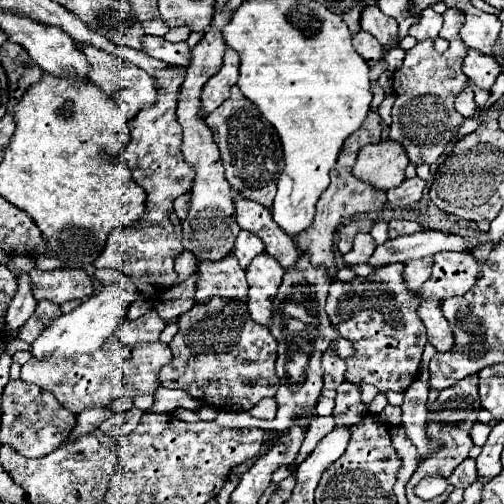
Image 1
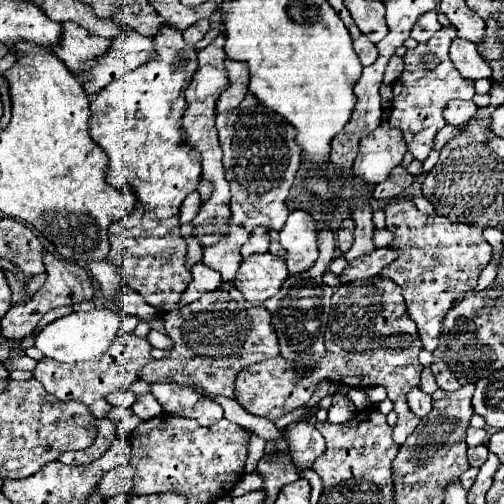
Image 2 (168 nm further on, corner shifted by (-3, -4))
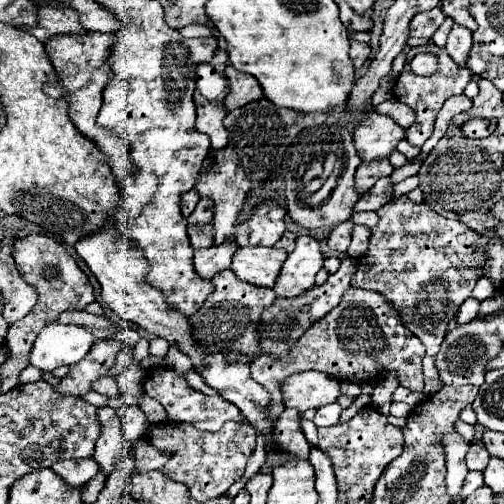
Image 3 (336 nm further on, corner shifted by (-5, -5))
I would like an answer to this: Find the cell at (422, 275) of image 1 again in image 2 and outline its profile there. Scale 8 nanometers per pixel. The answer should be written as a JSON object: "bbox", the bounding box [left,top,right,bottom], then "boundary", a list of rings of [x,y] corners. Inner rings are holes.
{"bbox":[378,196,492,352],"boundary":[[[404,196],[392,200],[384,208],[384,214],[386,228],[394,232],[394,240],[388,246],[400,250],[400,258],[384,266],[378,276],[396,282],[402,288],[406,310],[416,322],[420,340],[424,344],[422,348],[434,352],[442,334],[442,320],[446,312],[466,292],[474,290],[480,272],[492,258],[492,246],[484,240],[480,226],[458,224],[444,216],[428,216]]]}

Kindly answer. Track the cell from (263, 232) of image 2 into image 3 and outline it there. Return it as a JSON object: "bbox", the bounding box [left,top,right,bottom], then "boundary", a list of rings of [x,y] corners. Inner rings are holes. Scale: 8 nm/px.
{"bbox":[238,201,284,247],"boundary":[[[276,201],[256,207],[254,215],[238,227],[238,247],[272,247],[280,241],[284,227],[284,209]]]}

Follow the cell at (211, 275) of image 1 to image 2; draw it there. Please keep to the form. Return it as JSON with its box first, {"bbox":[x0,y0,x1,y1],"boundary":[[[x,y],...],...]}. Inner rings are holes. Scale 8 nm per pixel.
{"bbox":[204,94,302,282],"boundary":[[[248,94],[238,108],[230,110],[230,112],[222,112],[216,116],[216,128],[220,134],[220,148],[224,152],[224,170],[226,170],[226,178],[230,184],[230,230],[228,230],[228,238],[224,238],[224,242],[218,242],[216,246],[208,246],[204,248],[204,264],[218,270],[222,274],[224,282],[232,282],[234,274],[242,262],[240,258],[240,246],[248,240],[250,232],[256,226],[266,226],[272,230],[282,230],[286,218],[288,218],[288,208],[284,204],[288,190],[296,178],[296,172],[302,164],[302,154],[300,154],[300,146],[296,142],[296,130],[292,130],[290,122],[284,122],[278,114],[268,112],[268,108],[254,96]]]}

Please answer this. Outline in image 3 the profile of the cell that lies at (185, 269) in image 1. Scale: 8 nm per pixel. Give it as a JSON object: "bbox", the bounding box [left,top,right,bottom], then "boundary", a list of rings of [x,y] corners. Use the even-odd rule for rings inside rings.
{"bbox":[188,199,212,251],"boundary":[[[200,199],[194,213],[188,217],[188,237],[194,251],[202,251],[212,245],[210,217],[212,217],[212,201]]]}

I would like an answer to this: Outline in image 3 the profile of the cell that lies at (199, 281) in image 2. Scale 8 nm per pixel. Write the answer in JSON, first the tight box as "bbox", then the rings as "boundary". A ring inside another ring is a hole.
{"bbox":[194,245,238,281],"boundary":[[[230,245],[230,247],[208,247],[206,251],[198,251],[194,253],[194,269],[196,273],[210,281],[218,271],[224,271],[230,267],[232,255],[238,247]]]}

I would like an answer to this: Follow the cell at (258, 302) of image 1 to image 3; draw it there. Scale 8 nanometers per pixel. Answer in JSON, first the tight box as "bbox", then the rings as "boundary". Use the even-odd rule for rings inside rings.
{"bbox":[232,247,288,289],"boundary":[[[274,247],[238,249],[232,259],[232,271],[236,273],[238,279],[250,285],[272,289],[286,257],[288,257],[286,251]]]}

